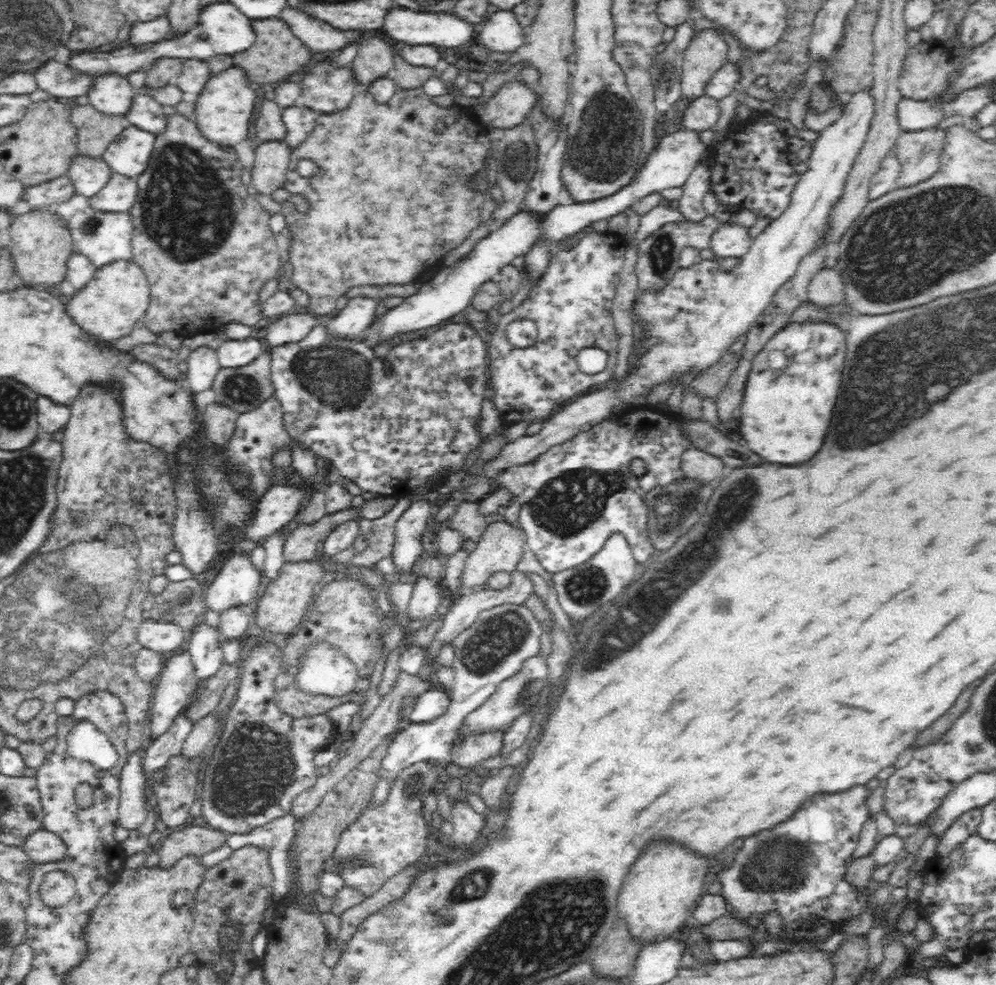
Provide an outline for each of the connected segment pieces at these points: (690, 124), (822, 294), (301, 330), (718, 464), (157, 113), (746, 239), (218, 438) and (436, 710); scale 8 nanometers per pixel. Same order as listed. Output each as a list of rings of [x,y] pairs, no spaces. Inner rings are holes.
[[[707,95],[696,98],[683,111],[683,127],[687,130],[697,131],[698,133],[714,128],[716,122],[718,122],[718,118],[720,118],[718,102]]]
[[[823,267],[812,276],[806,288],[807,302],[827,308],[845,303],[843,280],[834,268]]]
[[[294,313],[282,315],[274,319],[273,324],[266,328],[264,345],[266,348],[300,342],[310,332],[317,318],[312,314]]]
[[[694,447],[685,450],[681,456],[681,468],[685,476],[694,479],[700,485],[718,482],[724,474],[724,466],[728,465],[728,460]]]
[[[138,92],[136,98],[134,98],[130,112],[126,114],[126,117],[131,124],[142,128],[142,130],[149,131],[156,136],[166,132],[168,128],[168,116],[168,114],[164,113],[164,106],[162,104],[159,104],[154,98],[140,92]]]
[[[722,222],[712,234],[710,248],[716,259],[722,256],[741,257],[750,250],[752,239],[748,235],[748,229],[738,224]]]
[[[213,402],[202,410],[208,437],[221,445],[234,432],[239,413],[222,402]]]
[[[444,688],[429,689],[414,699],[414,706],[407,722],[427,723],[442,716],[450,706],[451,697]]]

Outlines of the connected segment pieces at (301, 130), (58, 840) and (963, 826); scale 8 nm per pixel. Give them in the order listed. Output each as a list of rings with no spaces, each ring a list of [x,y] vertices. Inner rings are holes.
[[[284,107],[282,120],[286,126],[287,134],[283,141],[290,144],[293,150],[300,146],[307,138],[307,135],[314,129],[318,114],[318,112],[308,107]]]
[[[40,829],[30,834],[23,849],[37,864],[61,861],[66,858],[67,847],[60,835]]]
[[[970,808],[962,812],[953,824],[939,836],[935,856],[948,856],[957,846],[960,846],[969,836],[976,834],[980,808]]]

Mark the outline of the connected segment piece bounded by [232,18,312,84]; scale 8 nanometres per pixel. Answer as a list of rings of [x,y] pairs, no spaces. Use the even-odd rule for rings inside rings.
[[[278,18],[254,20],[254,30],[256,30],[256,44],[250,50],[244,50],[242,54],[232,55],[236,67],[244,68],[252,82],[260,82],[260,84],[276,82],[284,76],[300,72],[310,62],[310,58],[312,58],[310,48],[302,40],[298,40],[292,34],[290,26],[284,24],[282,20],[278,20]],[[272,46],[274,46],[274,54],[272,54]]]

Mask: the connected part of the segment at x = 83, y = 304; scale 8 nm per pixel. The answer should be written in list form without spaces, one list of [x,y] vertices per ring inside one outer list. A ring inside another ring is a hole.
[[[118,260],[101,266],[95,270],[91,281],[80,290],[76,290],[71,298],[67,298],[70,314],[78,326],[88,330],[95,338],[117,341],[132,332],[133,326],[145,315],[150,304],[149,280],[136,262]]]

